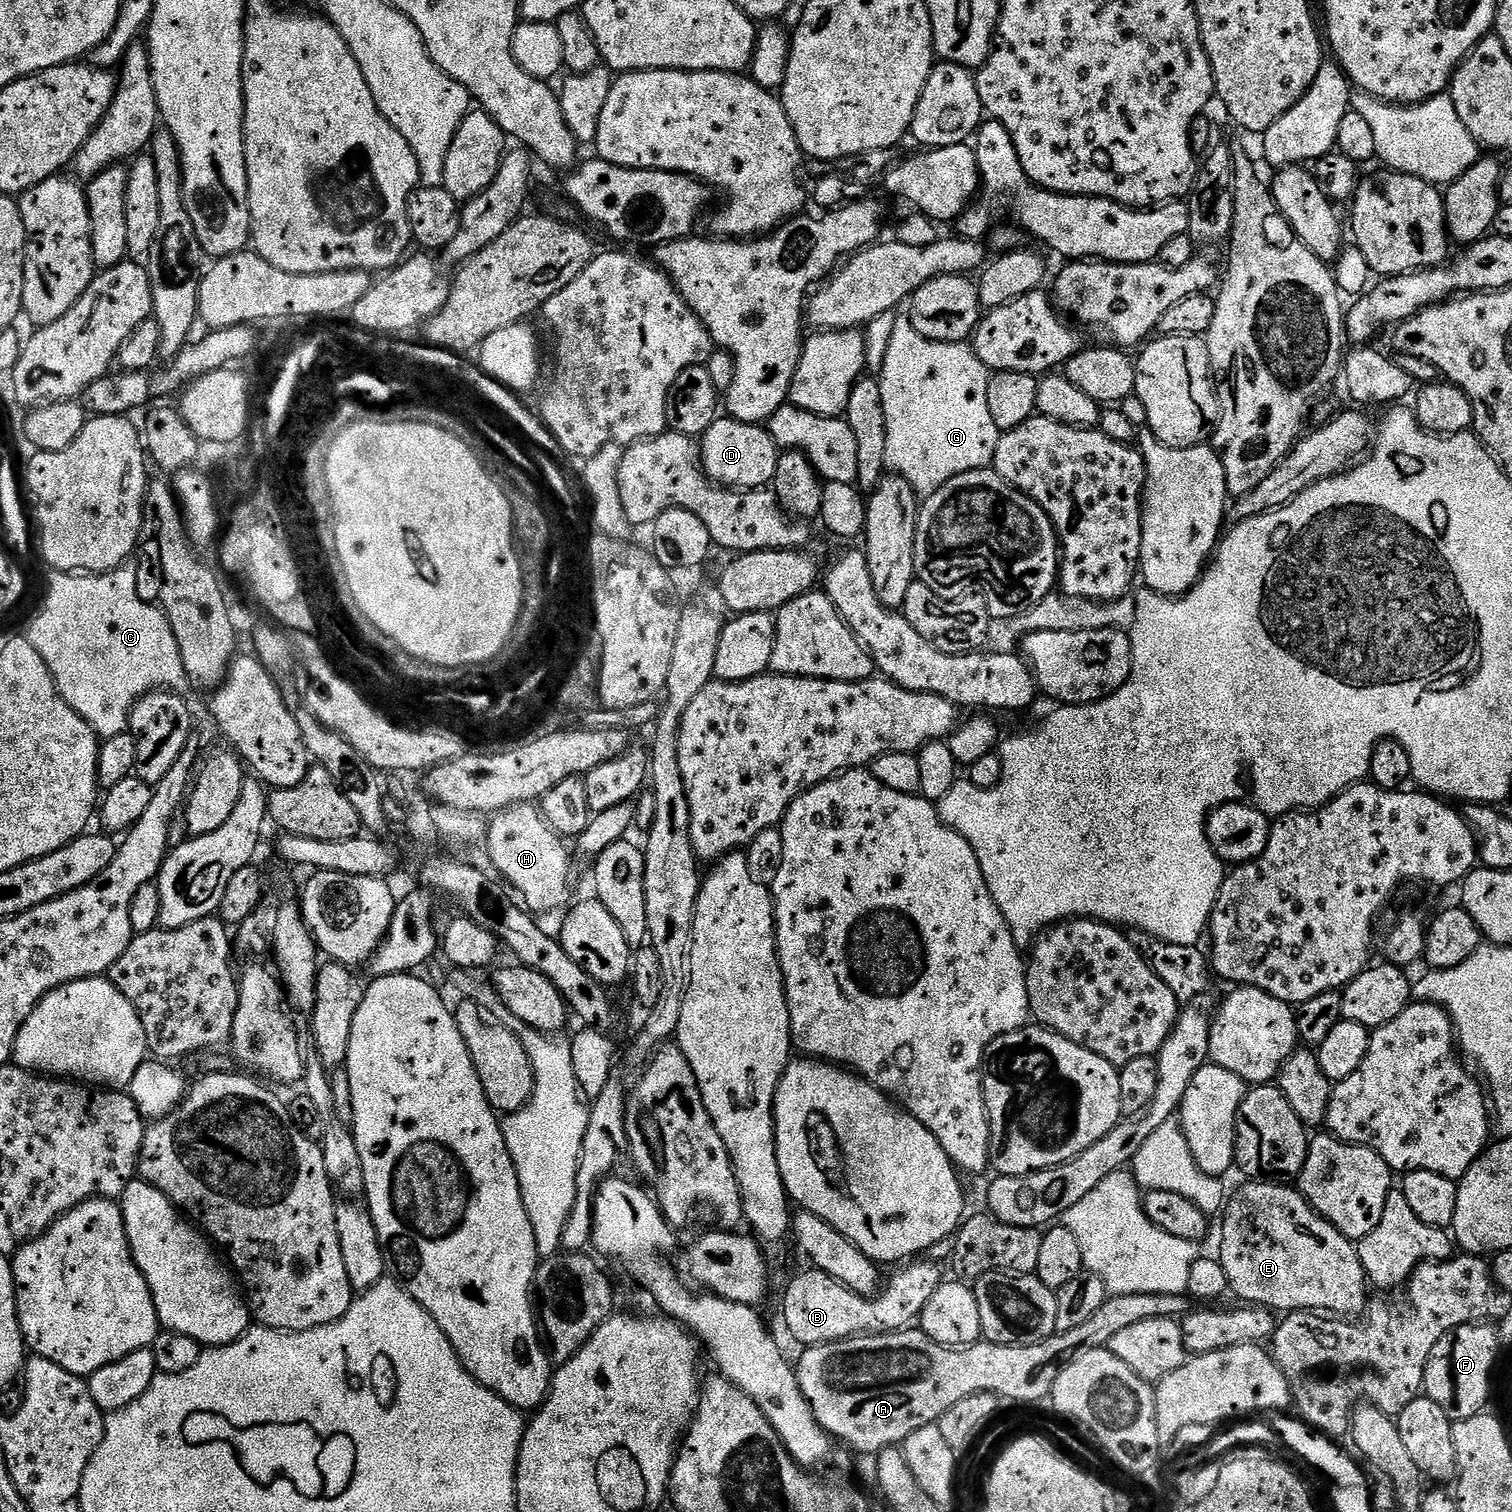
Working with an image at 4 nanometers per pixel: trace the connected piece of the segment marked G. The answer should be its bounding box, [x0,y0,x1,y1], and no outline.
[878,319,1002,498]

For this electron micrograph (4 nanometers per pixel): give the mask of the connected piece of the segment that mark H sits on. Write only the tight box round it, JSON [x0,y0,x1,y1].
[486,803,572,909]

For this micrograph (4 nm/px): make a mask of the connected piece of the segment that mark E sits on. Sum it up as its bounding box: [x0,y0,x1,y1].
[1218,1182,1370,1318]

